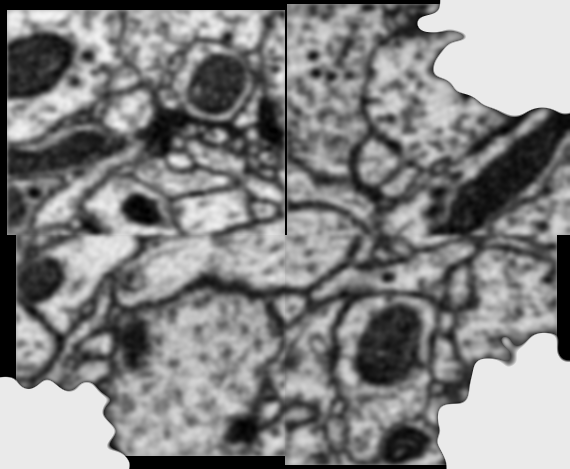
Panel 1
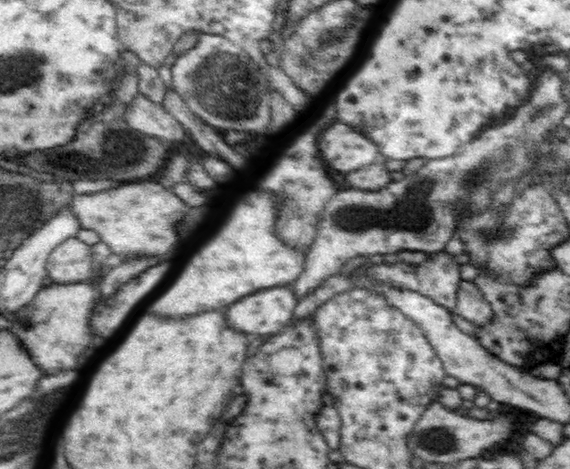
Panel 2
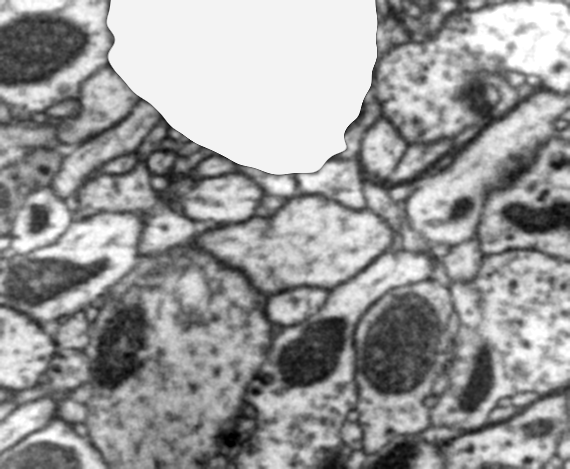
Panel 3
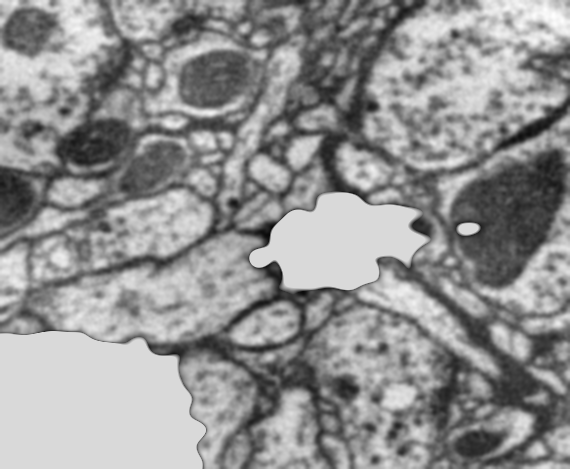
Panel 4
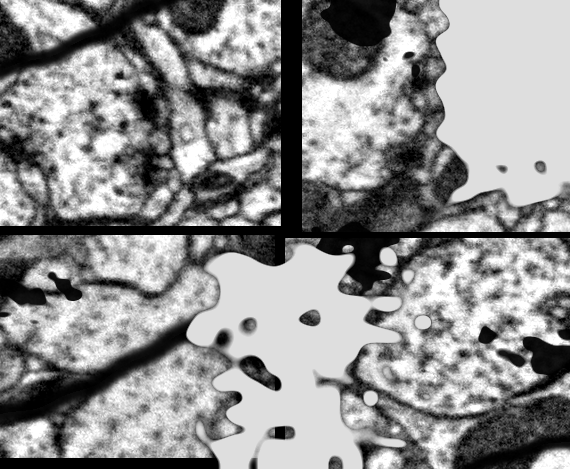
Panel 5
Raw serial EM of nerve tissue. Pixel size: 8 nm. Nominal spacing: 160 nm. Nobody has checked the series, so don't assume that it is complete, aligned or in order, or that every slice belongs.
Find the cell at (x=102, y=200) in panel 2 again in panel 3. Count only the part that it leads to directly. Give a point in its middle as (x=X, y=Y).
(x=162, y=228)

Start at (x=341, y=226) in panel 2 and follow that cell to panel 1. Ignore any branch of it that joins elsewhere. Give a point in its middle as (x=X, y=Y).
(x=455, y=213)

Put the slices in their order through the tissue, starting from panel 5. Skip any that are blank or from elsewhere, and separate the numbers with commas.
5, 4, 2, 1, 3

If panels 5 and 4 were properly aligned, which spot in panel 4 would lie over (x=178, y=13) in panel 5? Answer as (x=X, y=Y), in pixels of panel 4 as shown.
(x=477, y=280)

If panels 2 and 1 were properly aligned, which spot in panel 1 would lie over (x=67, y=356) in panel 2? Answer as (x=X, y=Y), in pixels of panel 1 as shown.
(x=62, y=329)

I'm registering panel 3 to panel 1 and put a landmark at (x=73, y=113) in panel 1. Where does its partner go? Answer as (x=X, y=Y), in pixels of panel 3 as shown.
(x=66, y=103)

